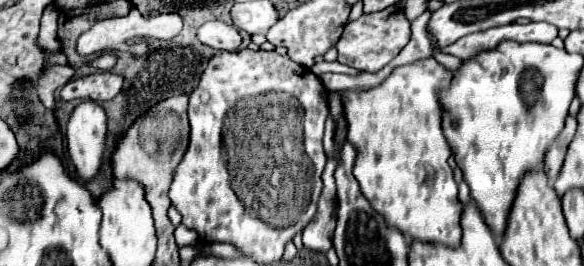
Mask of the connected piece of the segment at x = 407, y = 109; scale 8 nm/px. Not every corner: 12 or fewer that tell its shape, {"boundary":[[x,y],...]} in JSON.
{"boundary":[[434,58],[340,92],[354,176],[412,242],[462,242]]}

